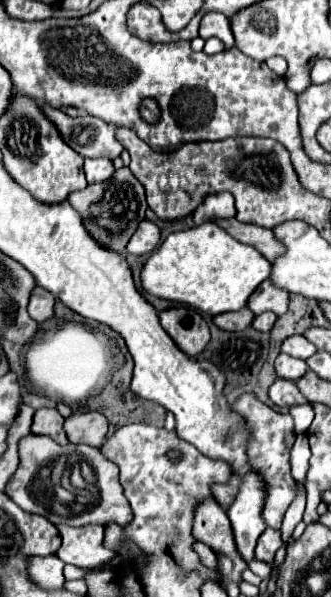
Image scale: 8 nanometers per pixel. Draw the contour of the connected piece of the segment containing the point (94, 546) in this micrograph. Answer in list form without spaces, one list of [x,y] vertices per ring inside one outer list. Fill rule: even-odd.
[[[89,524],[89,526],[57,526],[61,534],[61,554],[57,554],[63,562],[79,566],[79,568],[93,568],[109,560],[113,554],[103,546],[103,526]],[[67,550],[69,554],[63,554]]]

